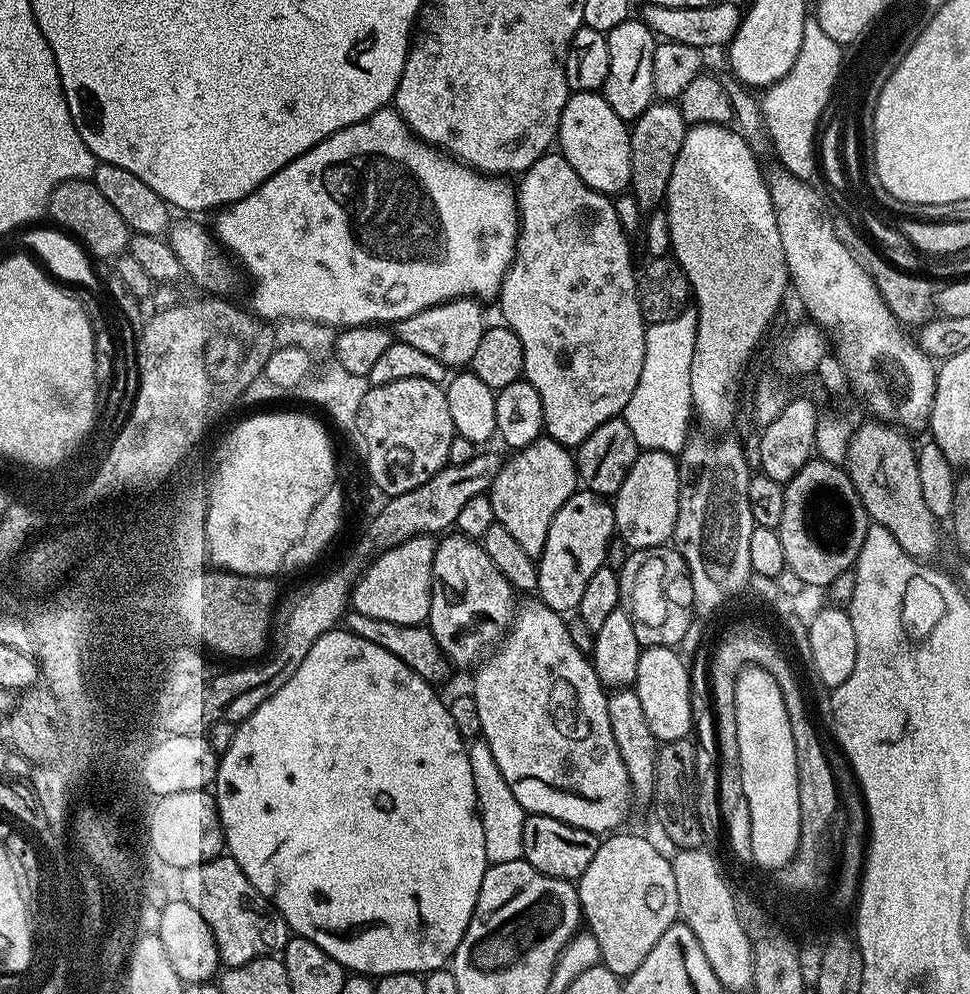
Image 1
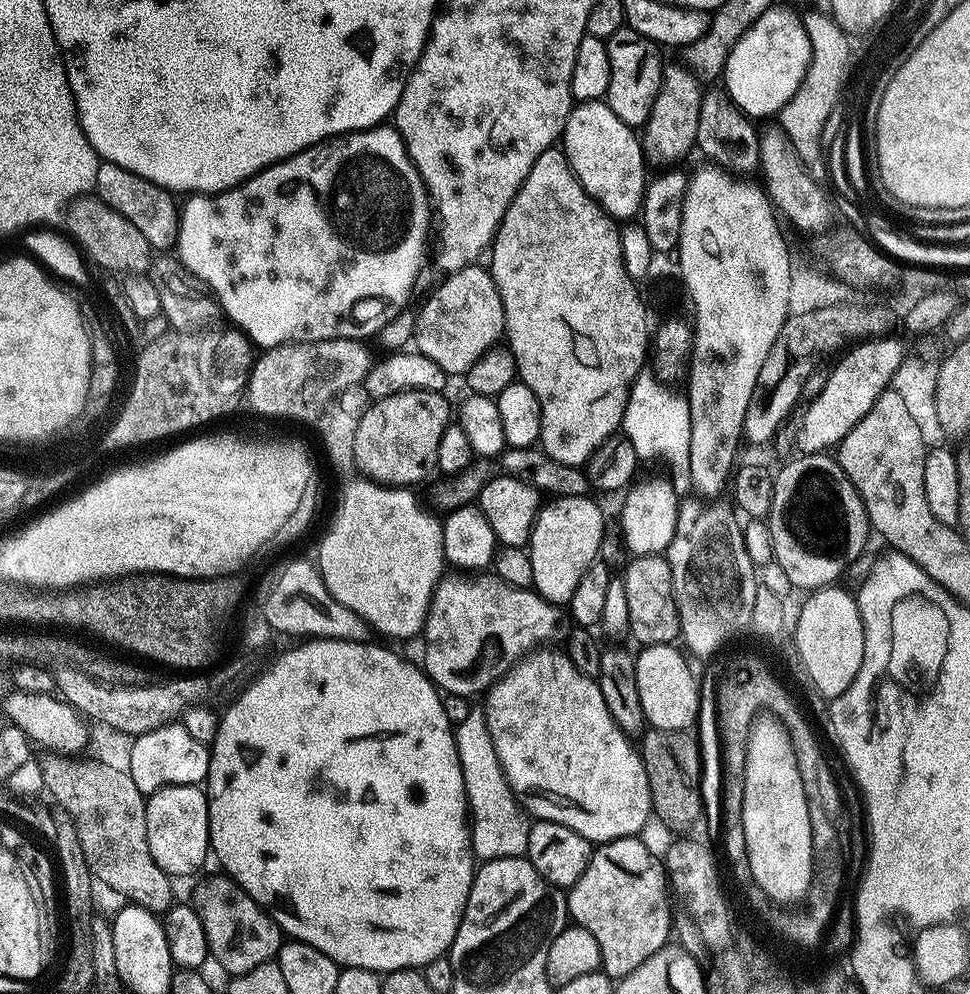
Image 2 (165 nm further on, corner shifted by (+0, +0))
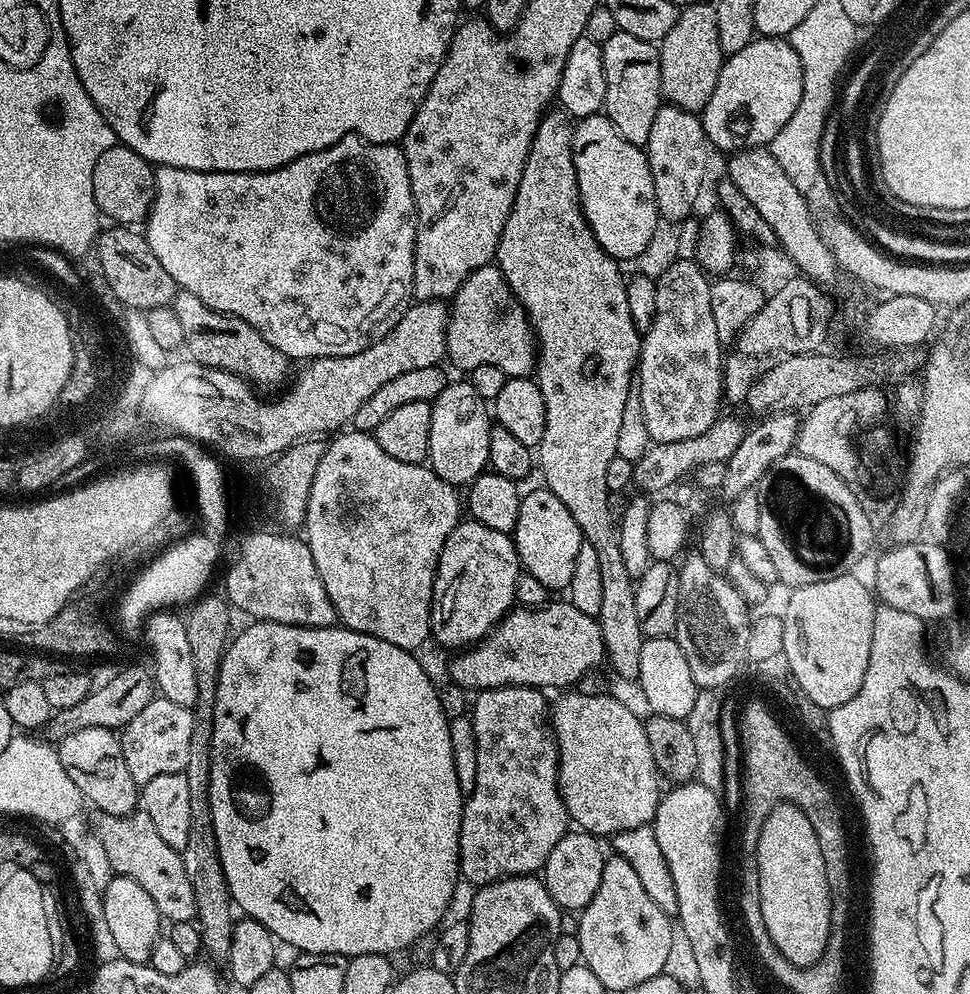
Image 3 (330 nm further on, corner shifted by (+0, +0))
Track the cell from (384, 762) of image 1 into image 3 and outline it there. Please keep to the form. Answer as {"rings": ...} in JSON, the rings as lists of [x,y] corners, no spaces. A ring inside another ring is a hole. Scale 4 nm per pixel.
{"rings":[[[257,620],[257,621],[255,621],[255,622],[252,622],[252,623],[249,623],[249,625],[250,625],[250,626],[249,626],[249,628],[244,628],[244,629],[242,629],[242,630],[241,630],[241,632],[240,632],[240,633],[238,633],[238,634],[237,634],[237,632],[236,632],[236,633],[235,633],[235,636],[234,636],[234,639],[233,639],[233,640],[232,640],[232,641],[231,641],[231,643],[229,643],[229,644],[228,644],[228,645],[227,645],[227,648],[226,648],[226,649],[225,649],[225,651],[224,651],[224,656],[223,656],[223,657],[222,657],[222,658],[221,658],[221,662],[220,662],[220,676],[219,676],[219,680],[218,680],[218,682],[217,682],[217,702],[216,702],[216,705],[215,705],[215,706],[214,706],[214,732],[213,732],[213,744],[212,744],[212,761],[211,761],[211,762],[210,762],[210,786],[209,786],[209,800],[210,800],[210,810],[211,810],[211,811],[212,811],[212,814],[213,814],[213,826],[214,826],[214,834],[215,834],[215,835],[216,835],[216,838],[217,838],[217,850],[218,850],[218,854],[219,854],[219,855],[220,855],[220,856],[221,856],[221,864],[222,864],[222,870],[224,870],[224,871],[225,871],[225,878],[226,878],[226,882],[227,882],[227,883],[228,883],[228,886],[229,886],[229,890],[230,890],[230,892],[231,892],[231,898],[232,898],[232,903],[233,903],[233,905],[235,905],[235,907],[236,907],[236,908],[237,908],[237,909],[239,909],[239,911],[240,911],[240,908],[241,908],[241,910],[242,910],[242,911],[244,911],[244,912],[241,912],[241,913],[243,913],[243,915],[244,915],[244,916],[245,916],[245,917],[247,917],[247,919],[250,919],[250,920],[257,920],[257,921],[258,921],[258,922],[262,922],[262,926],[266,926],[266,927],[267,927],[267,928],[268,928],[268,929],[269,929],[269,930],[271,930],[271,931],[272,931],[272,935],[273,935],[273,936],[275,936],[275,937],[276,937],[276,939],[277,939],[277,941],[280,941],[280,942],[283,942],[283,943],[284,943],[284,940],[285,940],[285,942],[286,942],[286,943],[288,943],[288,944],[289,944],[289,946],[290,946],[290,947],[292,947],[292,948],[296,948],[296,949],[295,949],[295,951],[296,951],[296,952],[297,952],[297,953],[301,953],[301,952],[317,952],[317,953],[318,953],[318,954],[338,954],[338,955],[339,955],[339,956],[347,956],[347,957],[349,957],[349,958],[351,958],[351,957],[354,957],[354,956],[361,956],[361,955],[362,955],[362,954],[382,954],[382,955],[383,955],[383,956],[388,956],[388,955],[389,955],[389,954],[393,954],[393,953],[392,953],[392,952],[400,952],[400,951],[402,951],[402,950],[403,950],[403,948],[408,948],[408,947],[410,947],[410,946],[411,946],[411,944],[412,944],[412,943],[414,943],[414,942],[415,942],[415,940],[420,940],[420,939],[422,939],[422,938],[423,938],[423,936],[424,936],[424,935],[426,935],[426,934],[427,934],[427,932],[428,932],[428,931],[430,931],[430,932],[429,932],[429,933],[431,933],[431,932],[432,932],[432,931],[433,931],[433,929],[435,929],[435,928],[436,928],[436,927],[437,927],[437,925],[439,925],[439,924],[440,924],[440,923],[441,923],[441,921],[443,921],[443,920],[444,920],[444,919],[445,919],[445,917],[444,917],[444,918],[443,918],[443,916],[444,916],[444,911],[446,911],[446,910],[447,910],[447,908],[448,908],[448,903],[450,903],[450,902],[451,902],[451,900],[452,900],[452,895],[454,895],[454,894],[455,894],[455,892],[456,892],[456,880],[457,880],[457,881],[458,881],[458,877],[459,877],[459,876],[460,876],[460,823],[461,823],[461,822],[462,822],[462,814],[463,814],[463,813],[464,813],[464,802],[465,802],[465,799],[466,799],[466,793],[465,793],[465,792],[464,792],[464,791],[462,791],[462,789],[461,789],[461,788],[460,788],[460,787],[459,787],[459,786],[458,786],[458,774],[454,774],[454,750],[453,750],[453,749],[452,749],[452,747],[451,747],[451,746],[450,746],[450,730],[449,730],[449,729],[448,729],[448,725],[449,725],[449,723],[450,723],[450,721],[449,721],[449,718],[448,718],[448,717],[447,717],[447,716],[446,716],[446,714],[444,714],[444,713],[443,713],[443,710],[442,710],[442,706],[440,706],[440,705],[439,705],[439,694],[438,694],[438,692],[437,692],[437,685],[436,685],[436,684],[435,684],[435,683],[433,683],[433,684],[432,684],[432,680],[431,680],[431,678],[430,678],[430,677],[428,677],[428,672],[427,672],[427,670],[426,670],[426,669],[424,669],[424,668],[423,668],[423,666],[422,666],[422,665],[420,665],[420,664],[419,664],[419,662],[418,662],[418,661],[416,661],[416,660],[415,660],[415,658],[414,658],[414,657],[412,657],[412,656],[415,656],[415,655],[413,655],[413,653],[412,653],[412,652],[411,652],[411,651],[409,651],[409,649],[407,649],[407,648],[399,648],[399,647],[398,647],[398,646],[390,646],[390,642],[382,642],[382,641],[381,641],[381,640],[379,640],[379,639],[378,639],[378,638],[374,638],[374,637],[373,637],[373,636],[367,636],[367,635],[366,635],[366,634],[362,634],[362,633],[361,633],[361,632],[355,632],[355,631],[354,631],[354,629],[353,629],[353,628],[346,628],[346,627],[343,627],[343,626],[333,626],[333,627],[331,627],[331,628],[303,628],[303,627],[302,627],[302,626],[294,626],[294,625],[293,625],[293,624],[279,624],[279,623],[278,623],[278,622],[274,622],[274,621],[273,621],[273,620]]]}

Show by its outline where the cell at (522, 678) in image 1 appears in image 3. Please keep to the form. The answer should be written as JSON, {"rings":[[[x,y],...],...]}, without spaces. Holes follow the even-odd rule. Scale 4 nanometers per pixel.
{"rings":[[[575,690],[565,691],[550,708],[550,731],[556,738],[556,746],[560,750],[560,797],[568,811],[568,819],[577,829],[591,832],[597,838],[611,838],[616,833],[630,830],[632,827],[640,827],[643,824],[651,825],[656,819],[656,811],[660,805],[662,795],[661,777],[656,770],[654,754],[650,754],[650,742],[646,742],[646,730],[644,729],[644,720],[636,717],[626,705],[620,700],[615,700],[612,694],[604,696],[590,697],[580,694]]]}

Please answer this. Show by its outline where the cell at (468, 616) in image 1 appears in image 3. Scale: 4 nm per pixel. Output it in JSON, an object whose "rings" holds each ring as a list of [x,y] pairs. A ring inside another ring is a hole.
{"rings":[[[549,602],[542,608],[525,608],[523,606],[513,607],[511,612],[506,613],[500,623],[488,633],[484,639],[479,640],[477,644],[471,645],[463,650],[457,651],[456,656],[449,666],[447,674],[450,680],[465,690],[483,690],[486,688],[539,688],[541,690],[549,690],[548,688],[560,688],[556,690],[571,689],[583,675],[590,671],[599,669],[605,663],[604,643],[602,642],[602,630],[600,629],[599,619],[590,614],[582,614],[582,610],[578,610],[578,606],[574,606],[571,602],[563,602],[564,604],[555,604]]]}

